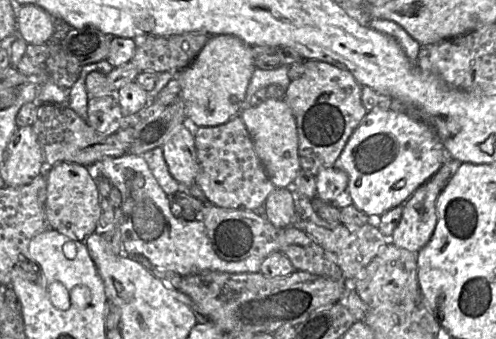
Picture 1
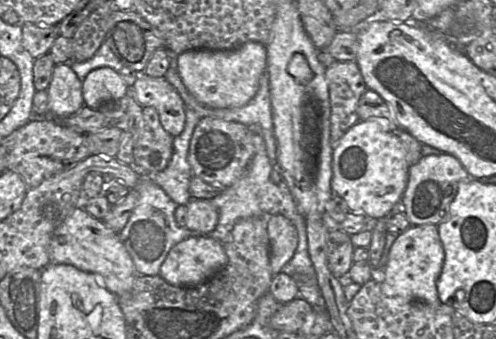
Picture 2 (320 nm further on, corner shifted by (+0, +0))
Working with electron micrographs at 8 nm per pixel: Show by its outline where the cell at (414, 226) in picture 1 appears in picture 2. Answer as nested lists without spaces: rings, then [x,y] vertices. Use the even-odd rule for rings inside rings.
[[[434,224],[411,225],[395,239],[383,270],[382,291],[390,297],[414,298],[431,305],[441,302],[437,280],[441,274],[445,252]]]

